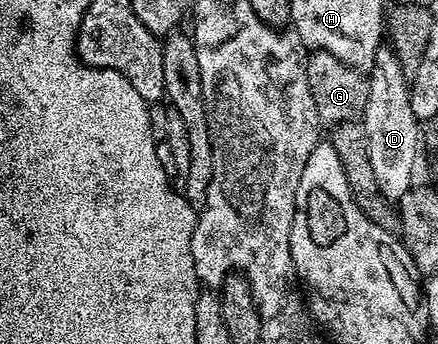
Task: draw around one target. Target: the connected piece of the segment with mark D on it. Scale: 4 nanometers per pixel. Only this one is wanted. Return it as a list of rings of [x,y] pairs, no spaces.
[[[381,47],[375,56],[375,65],[369,73],[369,103],[361,123],[366,129],[367,150],[374,179],[384,198],[397,203],[412,188],[413,171],[421,149],[421,123],[413,113],[410,84],[399,57],[387,47]]]

